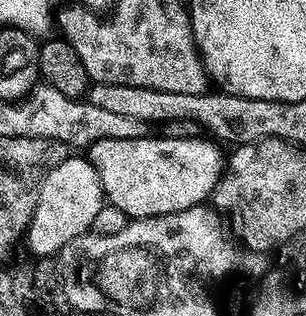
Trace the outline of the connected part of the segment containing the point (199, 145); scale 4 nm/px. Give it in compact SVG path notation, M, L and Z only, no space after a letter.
M165 135L138 139L98 139L98 143L87 146L86 156L98 171L107 204L118 207L129 219L157 217L174 211L186 211L195 205L205 204L211 198L226 161L222 153L220 157L221 146L213 140L207 140L203 136L172 138Z

